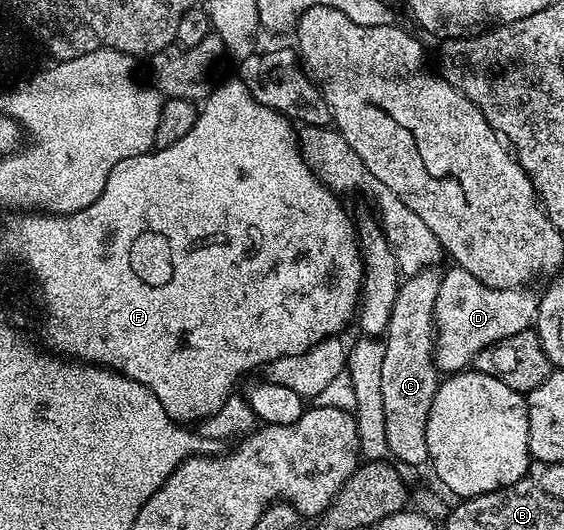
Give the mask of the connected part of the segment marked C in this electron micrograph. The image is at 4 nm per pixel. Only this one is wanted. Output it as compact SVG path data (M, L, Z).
M433 268L408 275L395 296L395 308L391 308L391 320L383 335L385 351L380 391L387 443L392 457L398 463L406 462L409 466L421 466L429 462L427 416L439 385L439 371L433 360L433 305L435 296L439 294L440 283L441 274Z

